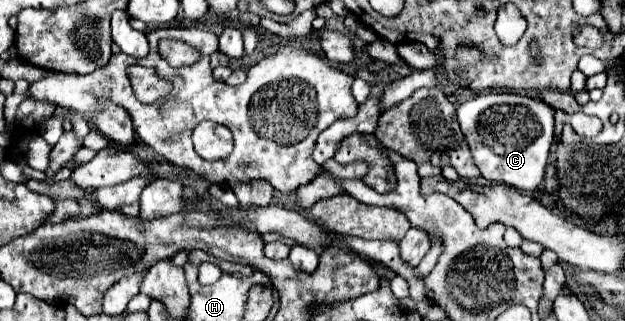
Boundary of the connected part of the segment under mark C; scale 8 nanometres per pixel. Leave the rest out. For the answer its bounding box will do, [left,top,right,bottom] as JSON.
[457,92,553,192]

